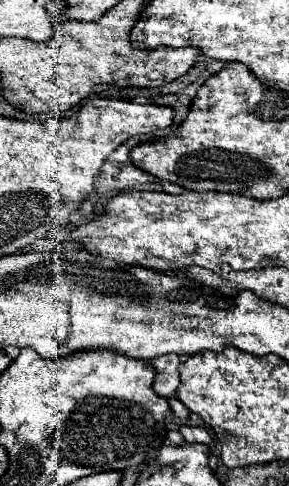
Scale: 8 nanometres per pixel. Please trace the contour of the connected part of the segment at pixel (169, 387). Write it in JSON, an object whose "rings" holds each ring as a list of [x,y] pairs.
{"rings":[[[164,357],[166,361],[154,361],[154,369],[156,369],[156,377],[152,383],[152,389],[156,395],[160,397],[172,397],[176,387],[178,387],[178,369],[176,369],[176,361]]]}

